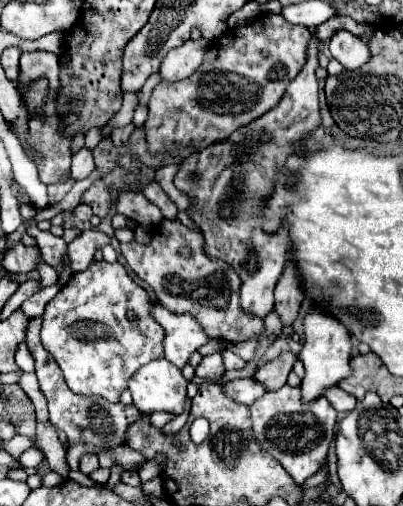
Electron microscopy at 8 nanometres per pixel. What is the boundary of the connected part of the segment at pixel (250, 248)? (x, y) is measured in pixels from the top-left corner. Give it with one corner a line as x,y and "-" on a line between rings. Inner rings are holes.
312,35
308,61
298,77
288,85
280,103
260,119
236,129
228,139
192,153
178,167
174,185
192,199
188,217
204,231
206,253
224,259
242,279
240,305
246,313
264,319
274,309
274,287
288,257
288,227
280,225
274,233
264,231
264,215
272,187
278,175
286,171
286,159
304,155
304,141
320,127
318,81
314,69
318,65
318,39
-
190,173
202,173
200,183
190,183

